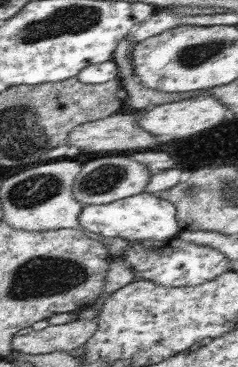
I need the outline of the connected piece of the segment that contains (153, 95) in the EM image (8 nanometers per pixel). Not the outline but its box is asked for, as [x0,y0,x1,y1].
[120,73,175,110]

